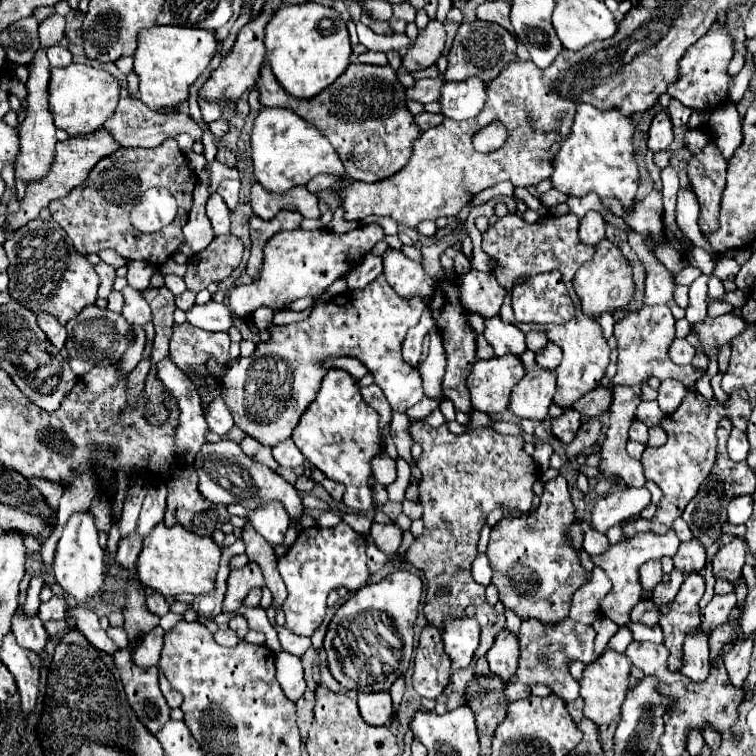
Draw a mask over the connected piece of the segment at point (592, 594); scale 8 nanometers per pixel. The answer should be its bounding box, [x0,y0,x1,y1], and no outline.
[569,567,612,625]

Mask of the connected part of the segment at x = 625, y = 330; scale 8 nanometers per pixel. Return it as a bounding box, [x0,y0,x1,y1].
[612,305,702,387]

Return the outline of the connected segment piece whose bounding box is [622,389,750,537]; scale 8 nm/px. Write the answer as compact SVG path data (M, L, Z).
M734 391L730 395L728 403L718 403L714 401L706 401L704 397L694 397L688 395L688 399L684 399L682 407L678 407L672 415L662 419L662 429L668 435L668 441L654 449L654 447L646 447L646 451L642 453L642 465L644 465L644 475L646 479L652 479L654 483L658 483L658 487L664 491L662 501L656 509L656 515L652 517L652 521L644 521L644 519L634 519L632 523L628 523L622 531L624 537L632 537L634 533L664 533L672 527L672 521L678 519L684 511L684 507L690 503L690 499L696 495L696 491L700 489L702 481L708 477L710 469L714 467L716 461L716 427L718 421L722 421L720 417L742 417L744 415L744 407L746 405L746 421L750 417L750 403L748 403L748 395L744 395L746 391Z

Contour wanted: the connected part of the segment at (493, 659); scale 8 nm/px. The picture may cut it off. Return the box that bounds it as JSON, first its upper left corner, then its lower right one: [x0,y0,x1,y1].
[486,629,518,683]

